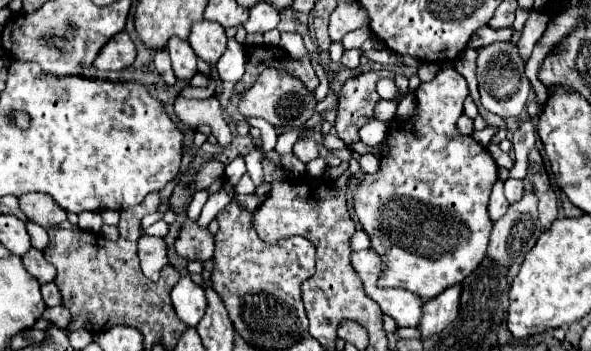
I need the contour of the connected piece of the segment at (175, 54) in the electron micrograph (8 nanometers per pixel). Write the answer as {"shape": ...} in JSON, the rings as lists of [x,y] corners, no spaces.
{"shape":[[[171,38],[167,42],[167,50],[171,54],[171,64],[173,72],[181,80],[191,80],[191,76],[197,72],[197,56],[193,54],[193,48],[189,46],[187,40],[181,38]]]}

